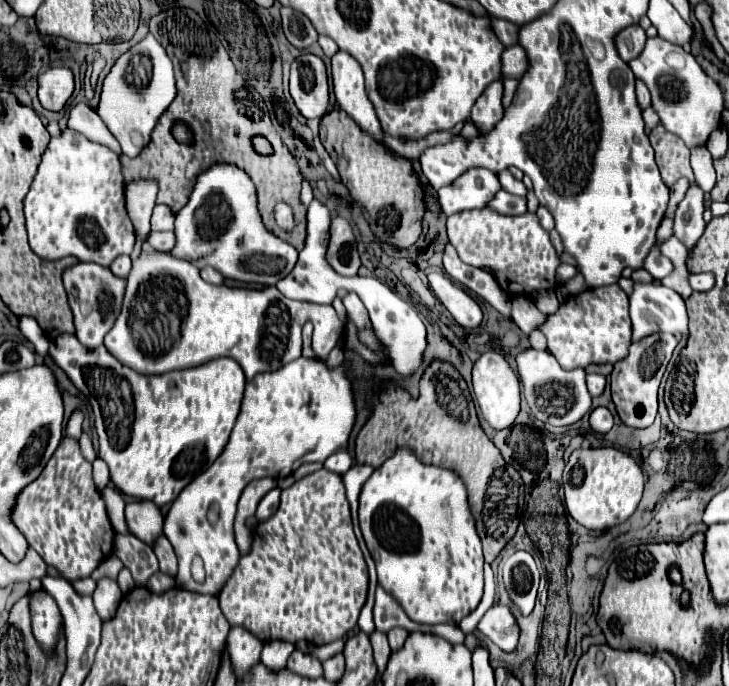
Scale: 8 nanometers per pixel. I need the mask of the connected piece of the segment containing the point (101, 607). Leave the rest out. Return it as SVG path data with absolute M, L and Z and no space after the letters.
M103 577L103 579L97 581L97 589L93 593L93 601L95 601L95 609L97 609L97 613L101 615L103 621L113 617L121 597L123 597L123 593L121 593L121 587L119 587L119 583L115 579Z

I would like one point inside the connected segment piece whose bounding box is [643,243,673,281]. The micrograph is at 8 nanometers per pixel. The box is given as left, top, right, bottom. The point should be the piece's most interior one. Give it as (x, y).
(659, 266)

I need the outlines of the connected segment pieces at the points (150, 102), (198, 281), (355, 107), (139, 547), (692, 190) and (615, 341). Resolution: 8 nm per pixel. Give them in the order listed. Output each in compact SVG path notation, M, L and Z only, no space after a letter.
M149 33L143 41L143 55L151 59L151 79L145 87L137 89L135 85L129 85L125 81L125 69L129 63L129 55L121 55L117 63L111 67L109 75L103 81L103 91L101 99L97 105L97 115L103 119L107 129L115 135L115 139L121 143L121 149L127 157L137 157L141 149L151 141L151 131L161 117L161 113L171 105L175 99L175 77L173 77L173 65L171 59L167 57L165 49L159 45L159 41Z
M143 243L143 251L139 259L145 259L147 263L133 263L135 269L131 269L131 275L127 277L127 293L125 293L123 309L113 329L105 337L105 347L109 349L109 353L121 359L127 367L135 369L137 373L161 375L167 371L197 367L211 359L231 357L241 365L247 381L251 381L257 373L277 371L281 369L281 365L287 365L301 357L301 345L303 345L301 329L307 321L315 325L313 349L319 359L325 359L329 355L329 351L335 347L337 339L343 333L343 323L331 305L291 301L283 297L277 291L277 287L265 287L257 291L257 289L233 289L225 285L217 287L205 283L199 275L199 269L193 263L173 257L169 253L157 253L149 243Z
M345 51L333 55L333 91L339 107L353 117L353 121L365 129L375 141L383 139L383 131L375 109L365 93L365 81L361 65Z
M115 531L113 555L117 555L129 569L136 586L146 585L149 577L159 571L158 559L153 549L133 535L123 535Z
M691 183L687 189L685 199L679 203L675 221L673 221L673 235L683 241L687 249L691 249L697 239L705 231L705 221L703 221L703 211L705 211L705 199L703 199L703 189L697 183Z
M607 285L569 297L569 301L547 319L541 331L549 341L549 351L565 369L587 367L591 363L617 363L627 357L631 345L627 293L619 285Z

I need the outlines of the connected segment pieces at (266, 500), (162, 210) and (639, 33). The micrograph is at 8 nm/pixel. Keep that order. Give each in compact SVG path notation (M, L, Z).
M271 489L271 491L261 499L261 503L259 503L259 507L257 507L257 513L255 513L257 521L267 521L267 519L277 511L277 507L279 507L279 495L281 495L281 489Z
M155 205L151 217L151 231L171 231L175 215L167 205Z
M629 25L625 29L621 29L621 33L617 33L615 37L615 45L617 45L617 53L623 61L631 61L635 59L643 47L645 47L645 31L639 25Z

